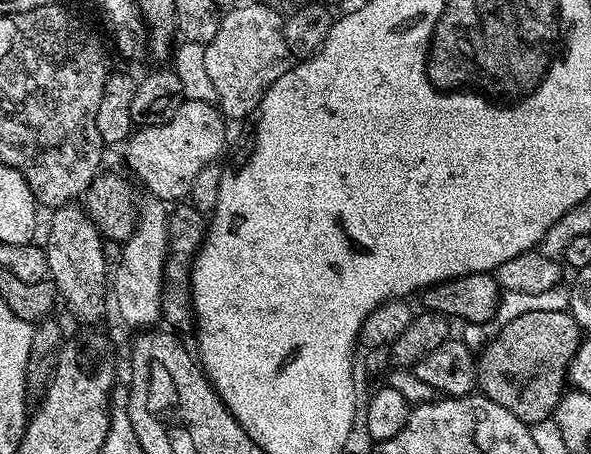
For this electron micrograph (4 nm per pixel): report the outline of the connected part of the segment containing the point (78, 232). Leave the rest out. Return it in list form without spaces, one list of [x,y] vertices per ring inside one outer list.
[[[77,202],[53,208],[50,228],[46,231],[46,256],[50,279],[60,292],[60,299],[82,323],[98,323],[108,307],[108,267],[102,234],[90,219],[85,206]]]

